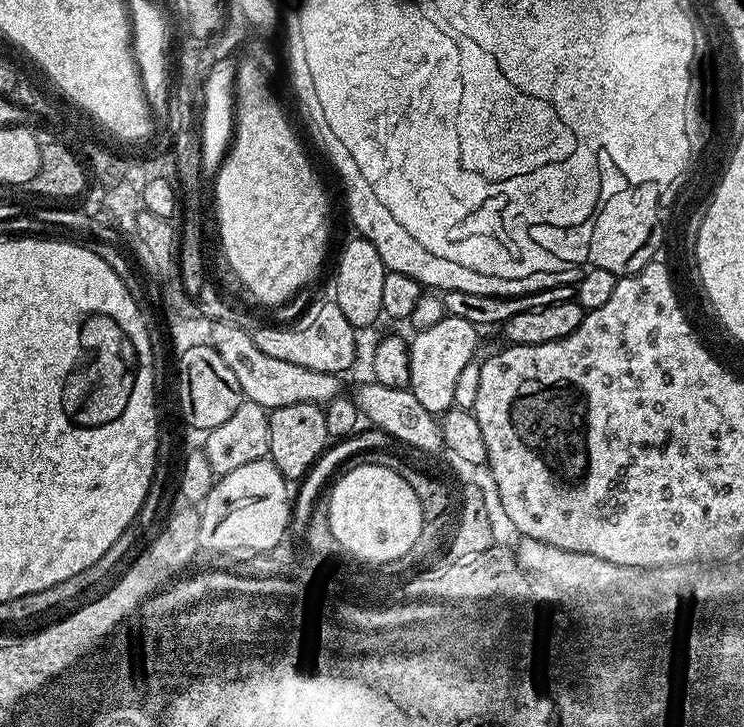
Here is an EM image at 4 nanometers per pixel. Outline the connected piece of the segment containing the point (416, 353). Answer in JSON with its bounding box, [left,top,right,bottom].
[408,314,477,414]

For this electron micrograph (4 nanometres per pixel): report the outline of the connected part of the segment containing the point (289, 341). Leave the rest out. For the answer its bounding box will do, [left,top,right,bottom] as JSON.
[252,298,357,374]

